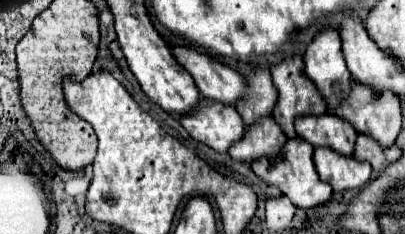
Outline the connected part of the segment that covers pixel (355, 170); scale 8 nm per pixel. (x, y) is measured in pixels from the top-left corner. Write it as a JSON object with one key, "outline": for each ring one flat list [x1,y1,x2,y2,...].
{"outline":[[328,148,314,150,314,164,322,182,328,182,334,192,362,188,370,180,370,164,358,162,356,158,344,158]]}

